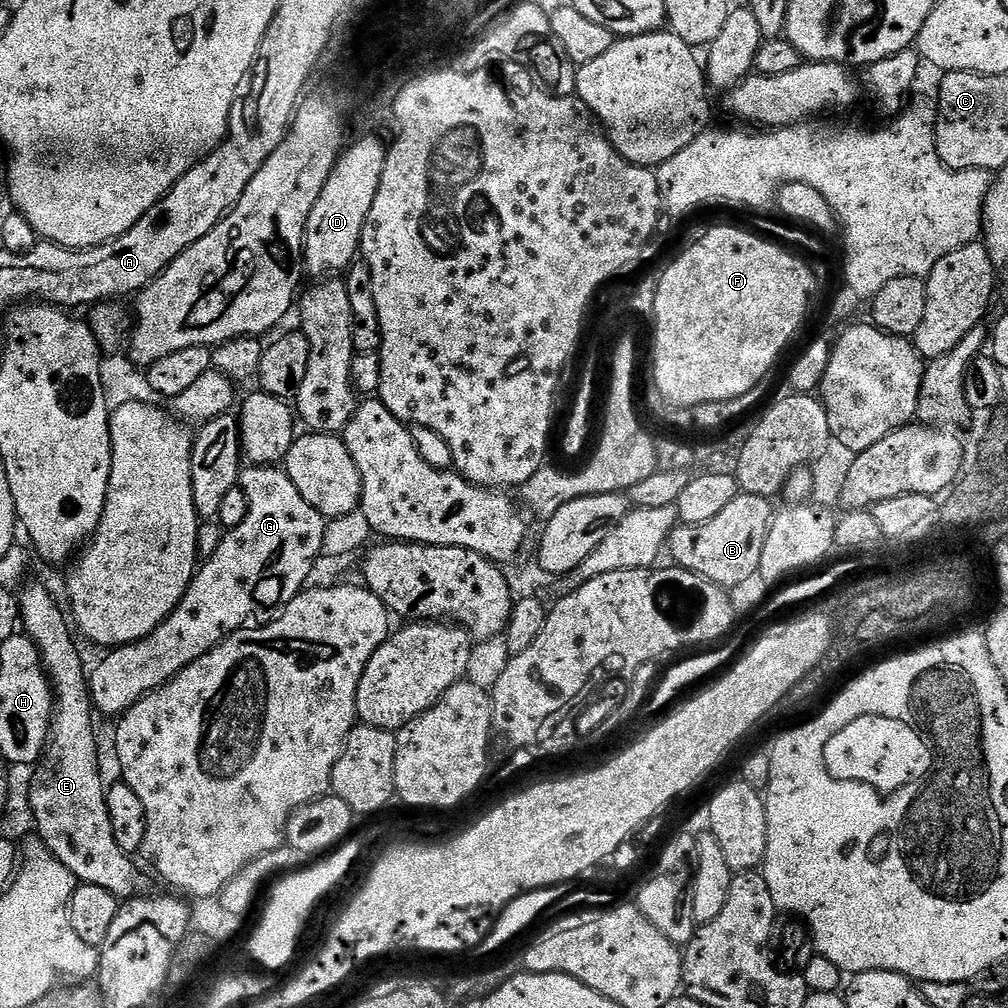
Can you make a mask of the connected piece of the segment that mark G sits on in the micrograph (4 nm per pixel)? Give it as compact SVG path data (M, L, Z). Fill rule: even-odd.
M241 467L238 487L248 499L246 518L242 518L242 526L227 529L216 553L205 564L203 561L197 567L196 575L192 577L192 585L186 590L179 606L149 636L122 648L111 649L105 655L108 657L93 672L91 669L88 691L92 694L93 709L99 715L101 712L102 715L113 718L123 716L147 692L169 684L183 668L202 658L232 633L239 632L253 622L263 621L269 614L283 609L284 605L290 603L304 588L306 574L310 574L312 563L324 550L324 535L328 529L324 516L318 514L318 510L314 510L314 506L310 506L310 502L306 502L302 494L298 494L298 486L290 482L283 467Z

